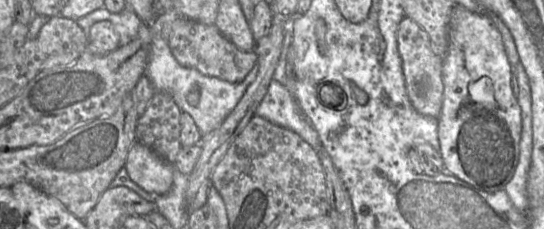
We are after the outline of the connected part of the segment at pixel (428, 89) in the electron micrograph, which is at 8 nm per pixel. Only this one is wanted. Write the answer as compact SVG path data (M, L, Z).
M404 17L397 31L398 51L408 98L414 109L426 116L439 118L443 108L443 58L434 53L428 33L414 20Z

